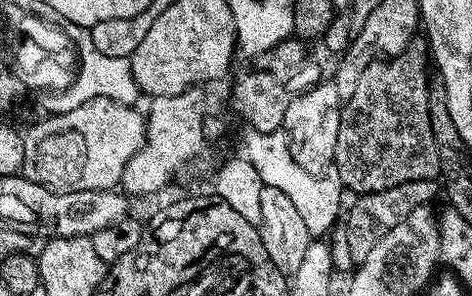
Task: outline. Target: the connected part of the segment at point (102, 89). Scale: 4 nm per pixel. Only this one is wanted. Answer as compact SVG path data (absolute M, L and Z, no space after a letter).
M64 22L62 28L65 34L74 42L80 56L80 68L76 80L64 88L50 90L48 88L37 92L34 102L47 115L58 115L60 113L71 113L77 107L92 98L104 97L121 104L135 105L140 98L138 83L132 74L131 64L128 58L111 58L102 54L93 45L89 28L82 27L78 23Z

